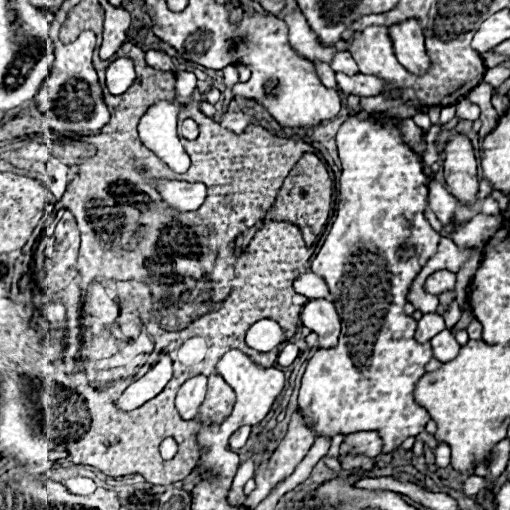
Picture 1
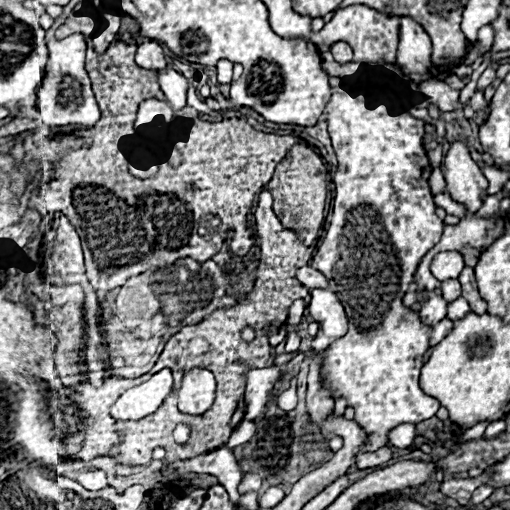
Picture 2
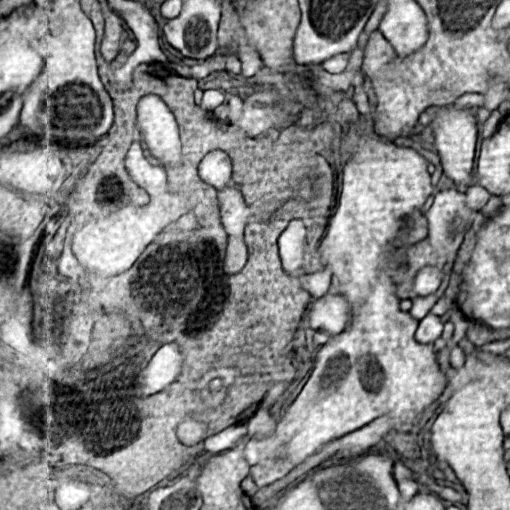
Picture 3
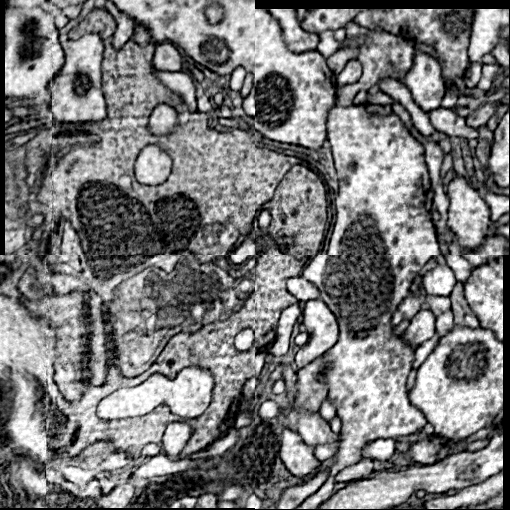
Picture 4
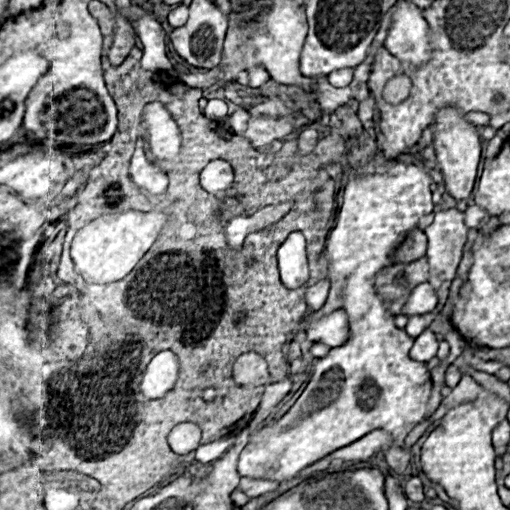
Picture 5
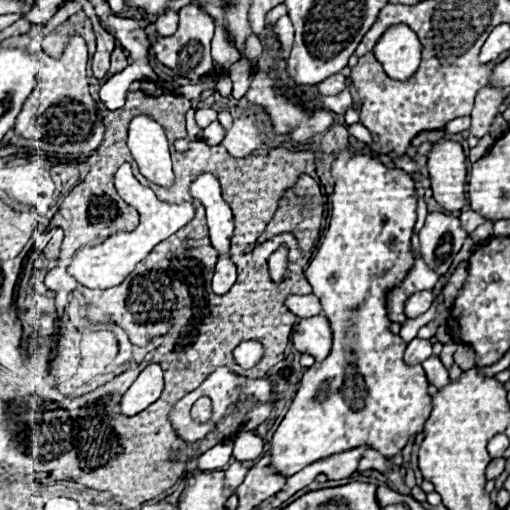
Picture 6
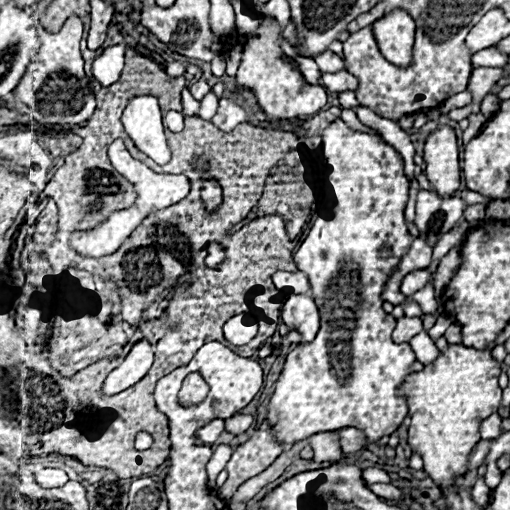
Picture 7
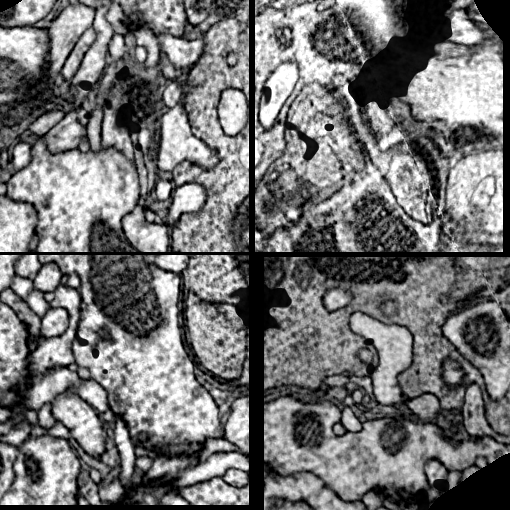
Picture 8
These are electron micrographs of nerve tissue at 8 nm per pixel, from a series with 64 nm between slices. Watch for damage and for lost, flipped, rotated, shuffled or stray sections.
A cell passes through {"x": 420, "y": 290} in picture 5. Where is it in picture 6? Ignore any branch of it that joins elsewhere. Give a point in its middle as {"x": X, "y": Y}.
{"x": 421, "y": 301}

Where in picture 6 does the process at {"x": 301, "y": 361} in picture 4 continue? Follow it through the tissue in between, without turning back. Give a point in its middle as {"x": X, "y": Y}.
{"x": 313, "y": 336}

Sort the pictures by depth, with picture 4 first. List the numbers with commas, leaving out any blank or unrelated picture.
4, 2, 8, 1, 7, 6, 3, 5

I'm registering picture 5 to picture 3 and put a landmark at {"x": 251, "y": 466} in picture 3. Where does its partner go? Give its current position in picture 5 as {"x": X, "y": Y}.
{"x": 242, "y": 477}

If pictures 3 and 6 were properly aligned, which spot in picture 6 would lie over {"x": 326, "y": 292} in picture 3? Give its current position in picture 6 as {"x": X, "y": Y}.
{"x": 314, "y": 313}

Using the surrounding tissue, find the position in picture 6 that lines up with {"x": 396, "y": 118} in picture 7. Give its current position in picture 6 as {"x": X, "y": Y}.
{"x": 402, "y": 140}

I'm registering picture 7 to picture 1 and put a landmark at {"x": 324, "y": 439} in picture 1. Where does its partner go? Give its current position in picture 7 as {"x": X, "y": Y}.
{"x": 298, "y": 437}

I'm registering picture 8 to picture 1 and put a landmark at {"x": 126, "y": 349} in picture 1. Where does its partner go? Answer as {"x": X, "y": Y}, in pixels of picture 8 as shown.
{"x": 310, "y": 126}

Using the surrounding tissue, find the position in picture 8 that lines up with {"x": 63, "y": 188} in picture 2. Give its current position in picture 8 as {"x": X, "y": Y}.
{"x": 435, "y": 244}

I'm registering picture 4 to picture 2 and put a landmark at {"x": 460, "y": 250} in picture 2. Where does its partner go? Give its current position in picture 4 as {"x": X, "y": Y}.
{"x": 452, "y": 267}

